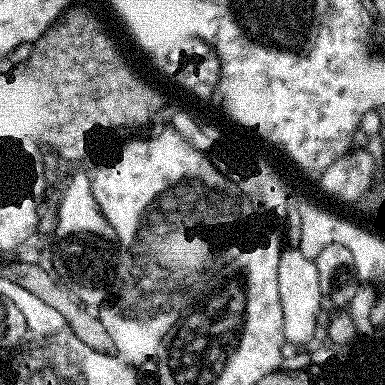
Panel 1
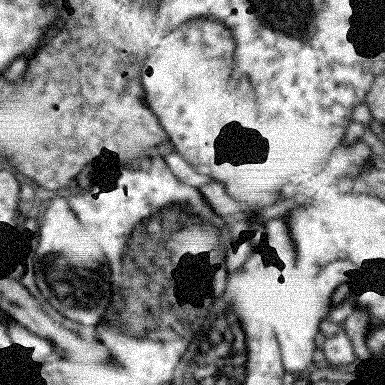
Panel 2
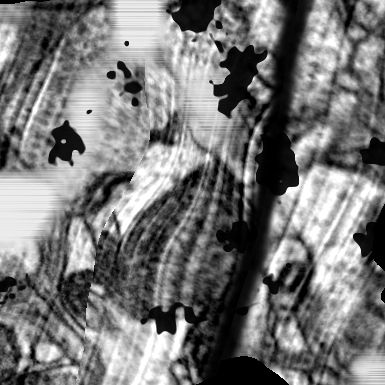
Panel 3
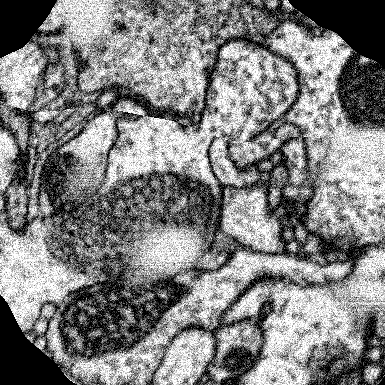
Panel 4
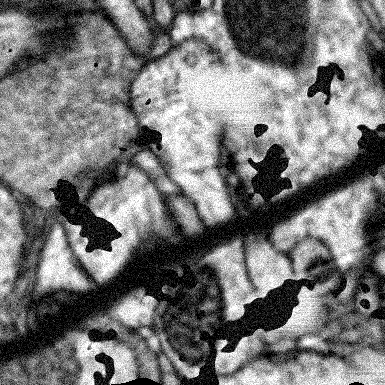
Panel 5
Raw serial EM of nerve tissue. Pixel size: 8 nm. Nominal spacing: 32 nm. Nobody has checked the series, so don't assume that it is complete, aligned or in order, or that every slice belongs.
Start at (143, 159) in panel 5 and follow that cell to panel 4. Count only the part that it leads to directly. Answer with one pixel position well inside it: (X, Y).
(227, 175)

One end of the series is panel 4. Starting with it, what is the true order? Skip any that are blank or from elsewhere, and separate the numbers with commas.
4, 3, 2, 1, 5

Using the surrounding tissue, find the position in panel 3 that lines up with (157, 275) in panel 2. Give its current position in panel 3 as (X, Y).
(158, 253)

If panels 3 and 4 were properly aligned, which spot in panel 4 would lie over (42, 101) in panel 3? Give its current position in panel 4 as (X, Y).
(128, 13)

